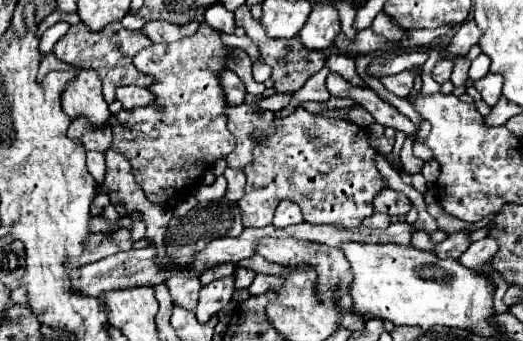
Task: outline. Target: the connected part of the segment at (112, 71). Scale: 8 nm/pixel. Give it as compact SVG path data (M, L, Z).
M79 22L79 24L71 26L63 38L59 38L53 52L63 62L81 64L81 68L93 68L103 82L103 98L107 102L113 102L117 86L133 84L133 86L145 86L147 88L151 84L153 78L141 74L131 62L135 52L139 52L141 48L145 48L149 44L151 44L151 40L147 36L141 36L141 32L137 32L137 30L123 28L121 22L109 24L109 28L103 28L101 32L89 32L89 28L85 28L85 24Z

